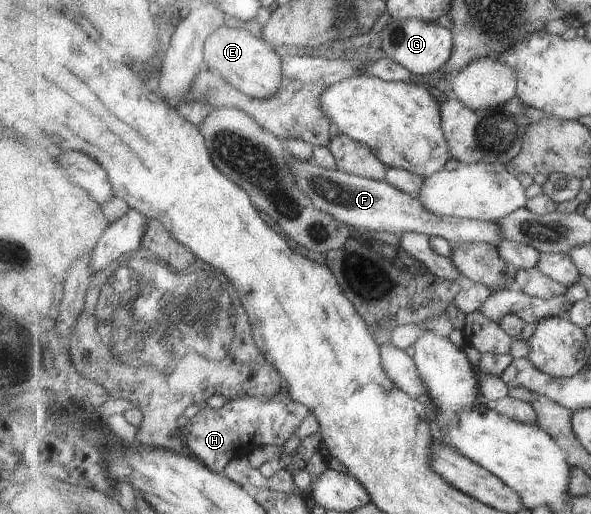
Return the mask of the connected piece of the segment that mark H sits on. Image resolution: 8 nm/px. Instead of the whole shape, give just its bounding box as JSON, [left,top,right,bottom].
[181,379,311,474]

